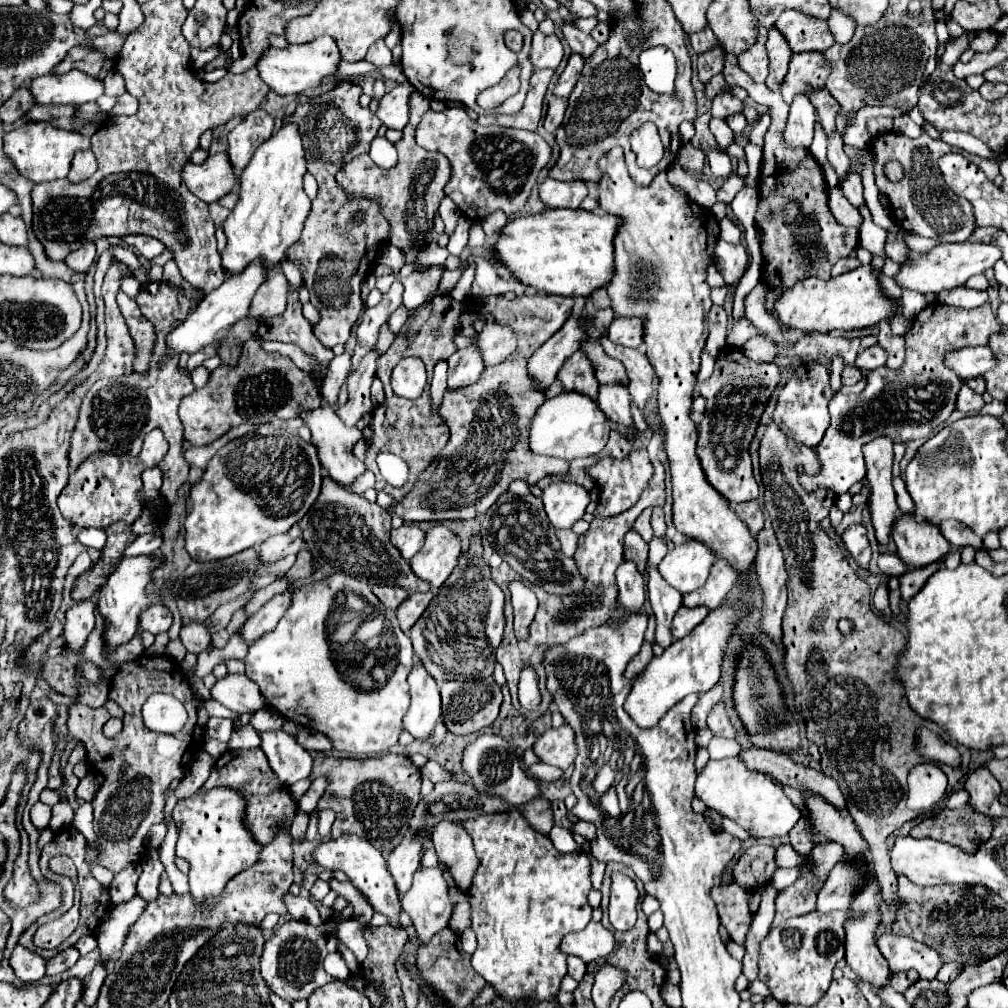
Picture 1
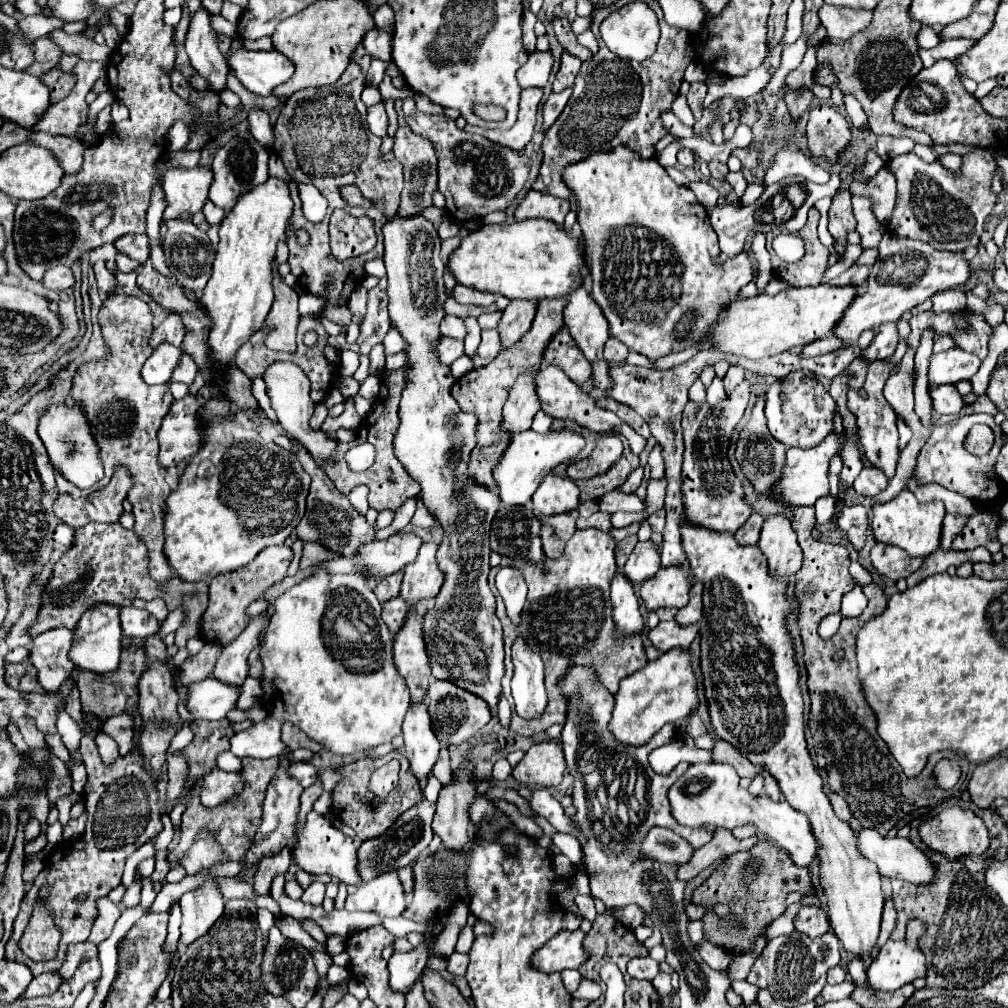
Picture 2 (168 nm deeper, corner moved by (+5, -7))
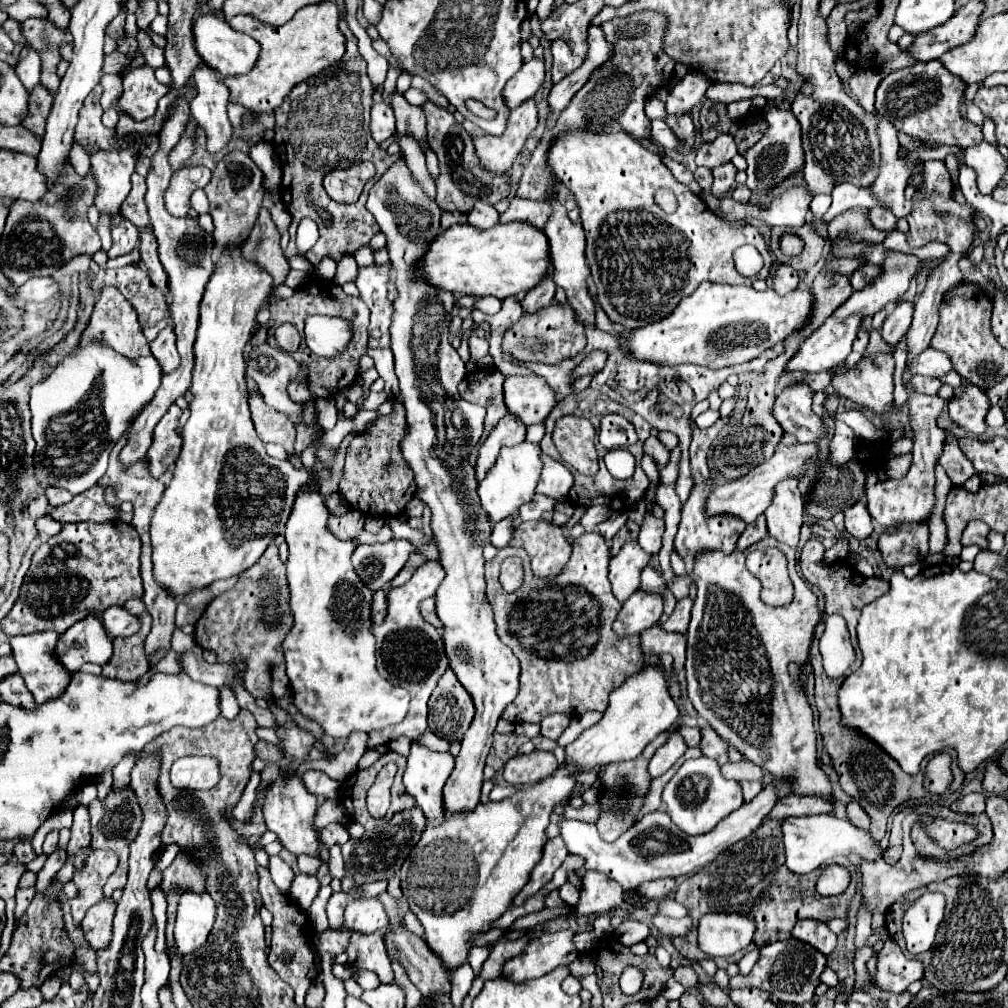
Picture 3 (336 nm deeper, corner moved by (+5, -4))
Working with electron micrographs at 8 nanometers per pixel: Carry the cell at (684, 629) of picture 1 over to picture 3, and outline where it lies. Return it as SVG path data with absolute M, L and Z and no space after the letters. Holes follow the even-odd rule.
M661 626L647 628L641 632L641 648L645 654L659 656L663 652L669 652L675 658L675 670L679 672L685 664L685 646L687 646L687 636L685 634L675 634L675 632L665 632Z

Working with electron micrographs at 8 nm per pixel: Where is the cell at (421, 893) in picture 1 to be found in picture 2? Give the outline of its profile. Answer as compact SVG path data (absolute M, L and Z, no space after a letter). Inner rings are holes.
M419 945L411 953L395 953L389 959L389 989L407 995L413 983L421 977L429 959L429 947Z

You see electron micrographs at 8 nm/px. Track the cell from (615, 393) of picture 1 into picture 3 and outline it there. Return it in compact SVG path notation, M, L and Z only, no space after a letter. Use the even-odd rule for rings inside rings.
M553 198L549 200L553 206L553 214L549 222L545 224L543 232L549 236L549 246L551 246L551 262L553 262L553 280L557 286L561 286L567 294L567 304L573 308L577 322L583 324L585 328L595 328L595 300L589 292L587 278L589 278L589 266L585 260L585 234L583 228L573 224L567 218L567 210Z

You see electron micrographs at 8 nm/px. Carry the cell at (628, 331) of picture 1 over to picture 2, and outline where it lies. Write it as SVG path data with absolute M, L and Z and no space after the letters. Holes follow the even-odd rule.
M611 337L611 339L605 343L603 357L605 357L607 363L611 363L611 361L623 361L623 359L627 359L627 355L629 355L629 349L627 349L621 341L617 341L617 339Z

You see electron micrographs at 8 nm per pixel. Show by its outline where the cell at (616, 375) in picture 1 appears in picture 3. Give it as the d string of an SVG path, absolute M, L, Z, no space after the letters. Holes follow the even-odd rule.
M551 304L535 314L523 314L521 320L503 336L503 352L517 362L541 362L559 364L583 352L585 328L575 322L575 314L567 304Z

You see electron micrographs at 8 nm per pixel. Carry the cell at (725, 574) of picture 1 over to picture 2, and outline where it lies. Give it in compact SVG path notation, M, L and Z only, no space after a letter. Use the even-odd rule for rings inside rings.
M695 581L689 591L689 603L679 609L675 621L677 625L693 625L699 619L701 619L701 583Z

